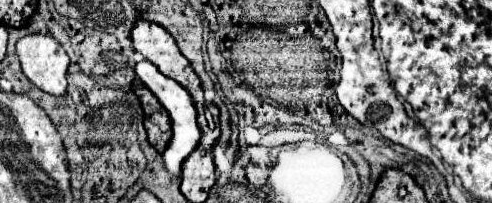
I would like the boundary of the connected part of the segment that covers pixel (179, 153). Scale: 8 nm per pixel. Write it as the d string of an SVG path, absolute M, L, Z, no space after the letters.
M141 61L137 63L135 67L137 71L137 77L147 85L147 89L161 101L161 105L167 109L169 117L171 117L171 125L173 125L173 137L169 141L169 147L165 149L163 153L163 161L165 161L165 167L169 173L173 175L181 175L181 165L183 161L193 153L193 149L199 145L199 139L201 139L201 129L197 125L197 109L193 105L193 99L191 95L177 83L173 81L171 77L165 77L161 71L157 71L157 67L149 61Z

